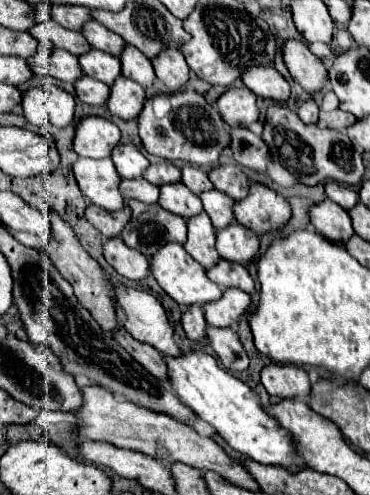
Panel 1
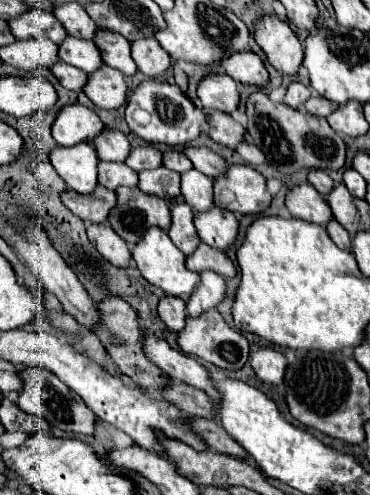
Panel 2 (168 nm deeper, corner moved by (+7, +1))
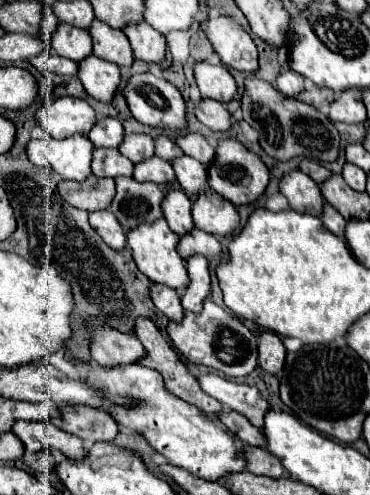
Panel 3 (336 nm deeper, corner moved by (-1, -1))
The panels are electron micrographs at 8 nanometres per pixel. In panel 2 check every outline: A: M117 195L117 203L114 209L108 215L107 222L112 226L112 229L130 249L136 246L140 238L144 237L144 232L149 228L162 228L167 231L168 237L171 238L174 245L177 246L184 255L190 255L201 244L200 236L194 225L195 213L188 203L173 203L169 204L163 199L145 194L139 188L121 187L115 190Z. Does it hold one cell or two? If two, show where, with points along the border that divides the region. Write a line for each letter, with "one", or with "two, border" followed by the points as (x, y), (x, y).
A: two, border (170, 204), (171, 224), (167, 231)

